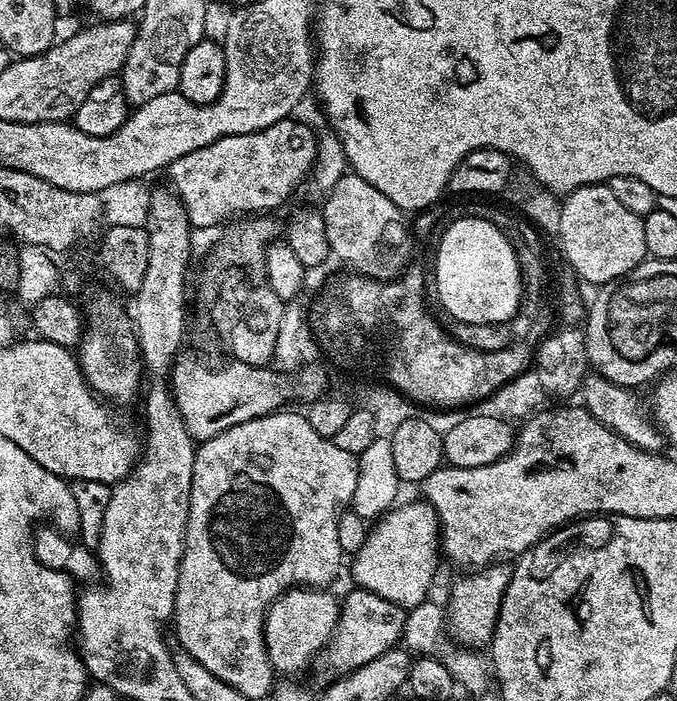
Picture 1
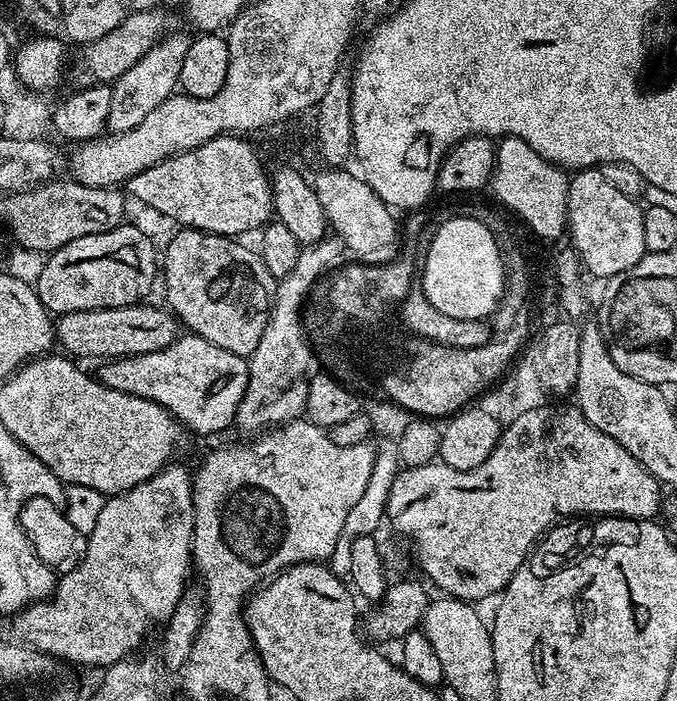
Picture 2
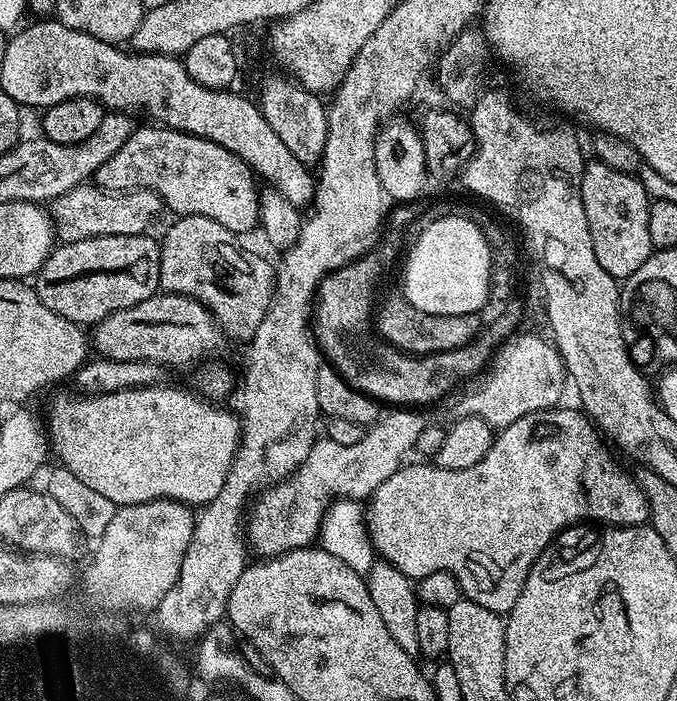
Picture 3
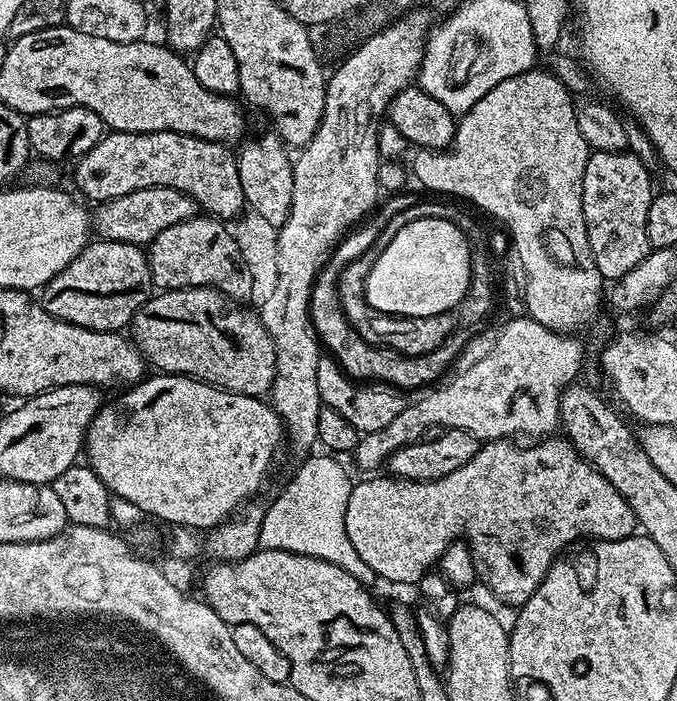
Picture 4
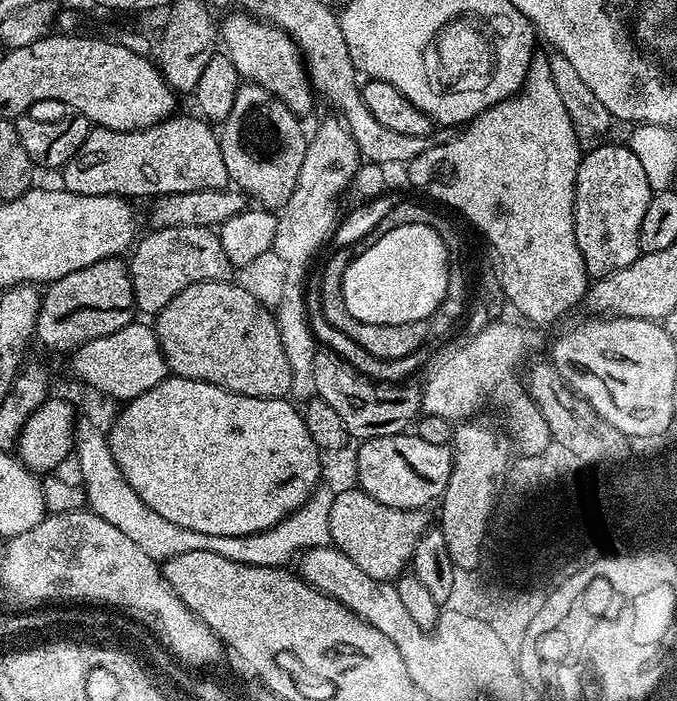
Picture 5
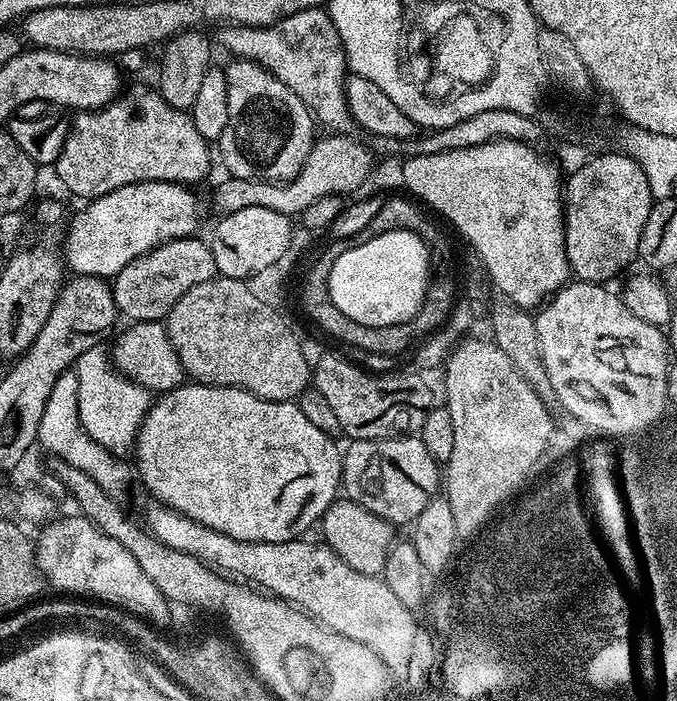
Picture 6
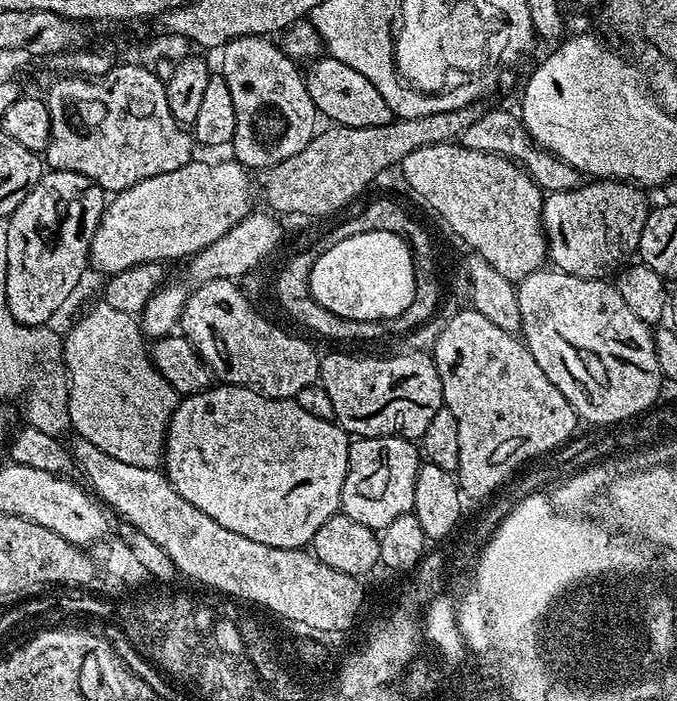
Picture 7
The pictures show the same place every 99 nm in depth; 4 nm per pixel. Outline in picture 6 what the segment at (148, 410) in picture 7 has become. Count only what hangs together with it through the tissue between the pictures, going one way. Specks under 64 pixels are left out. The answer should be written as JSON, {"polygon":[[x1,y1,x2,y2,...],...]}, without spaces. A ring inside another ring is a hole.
{"polygon":[[97,346,80,355,74,365,78,378,78,410,84,432,104,449,125,457,133,449,140,424,151,407,152,396,147,389,126,379,111,361,109,353]]}

